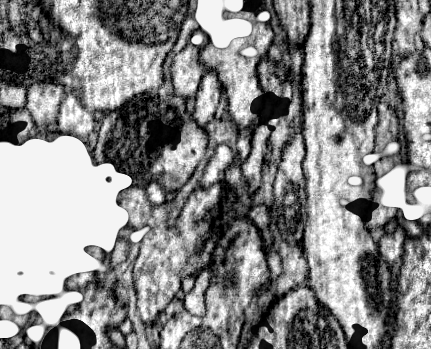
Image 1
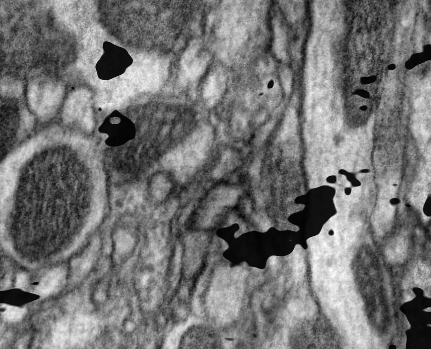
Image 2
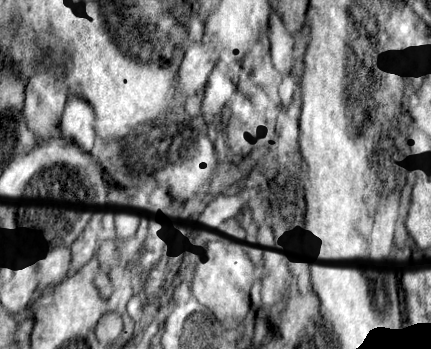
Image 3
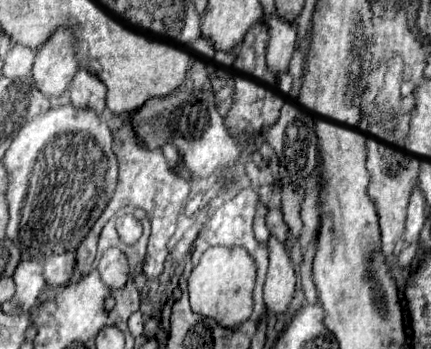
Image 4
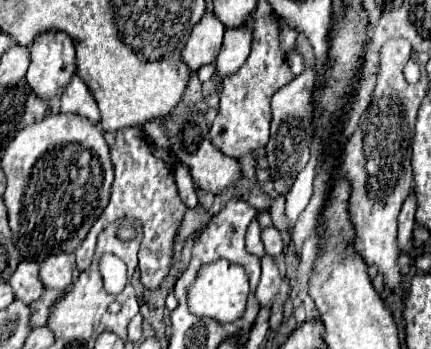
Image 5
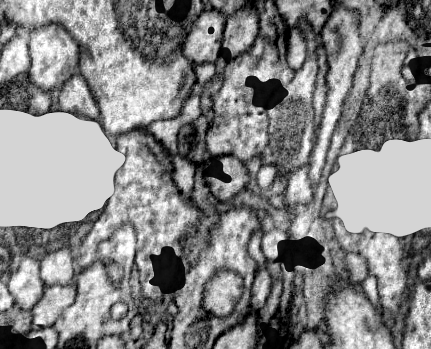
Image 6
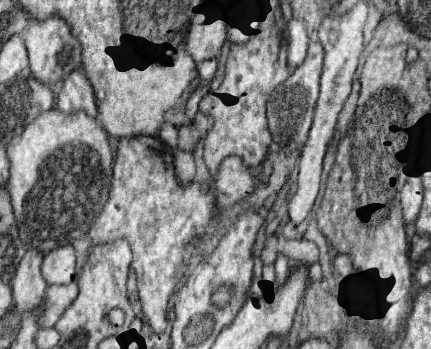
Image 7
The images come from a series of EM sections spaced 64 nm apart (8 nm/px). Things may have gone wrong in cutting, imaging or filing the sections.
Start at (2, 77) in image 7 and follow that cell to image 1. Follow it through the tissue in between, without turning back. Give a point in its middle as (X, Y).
(12, 97)

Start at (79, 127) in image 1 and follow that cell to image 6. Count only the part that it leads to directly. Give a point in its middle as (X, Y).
(76, 97)

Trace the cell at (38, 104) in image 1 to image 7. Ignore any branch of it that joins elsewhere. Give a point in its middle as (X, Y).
(53, 52)

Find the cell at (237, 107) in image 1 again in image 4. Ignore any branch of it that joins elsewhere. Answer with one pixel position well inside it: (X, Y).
(234, 9)

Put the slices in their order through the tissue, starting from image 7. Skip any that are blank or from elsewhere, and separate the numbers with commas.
7, 6, 5, 4, 3, 2, 1

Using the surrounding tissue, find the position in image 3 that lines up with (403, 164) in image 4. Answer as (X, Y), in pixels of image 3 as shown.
(393, 198)

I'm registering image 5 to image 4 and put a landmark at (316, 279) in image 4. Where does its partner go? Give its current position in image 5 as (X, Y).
(311, 287)

